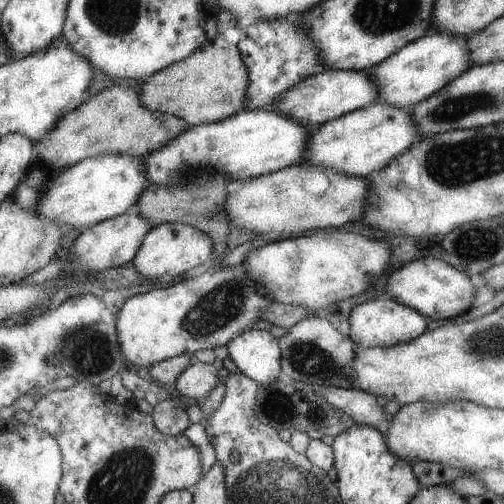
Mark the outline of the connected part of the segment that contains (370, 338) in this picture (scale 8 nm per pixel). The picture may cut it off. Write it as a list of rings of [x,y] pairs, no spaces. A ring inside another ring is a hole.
[[[391,297],[357,304],[348,315],[349,338],[359,347],[392,347],[409,342],[425,332],[425,318],[416,309],[401,305]]]

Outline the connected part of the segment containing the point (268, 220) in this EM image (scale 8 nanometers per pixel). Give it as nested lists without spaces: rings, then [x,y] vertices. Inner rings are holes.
[[[299,163],[246,180],[240,189],[226,196],[224,211],[230,229],[247,228],[257,235],[276,237],[313,228],[337,229],[347,222],[361,221],[365,191],[367,178]]]

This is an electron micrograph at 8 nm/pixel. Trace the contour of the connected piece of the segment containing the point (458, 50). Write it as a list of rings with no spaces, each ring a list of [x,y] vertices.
[[[427,32],[419,39],[404,44],[399,51],[386,56],[368,71],[376,88],[375,101],[381,101],[389,106],[408,107],[443,88],[469,66],[471,64],[464,36]]]

